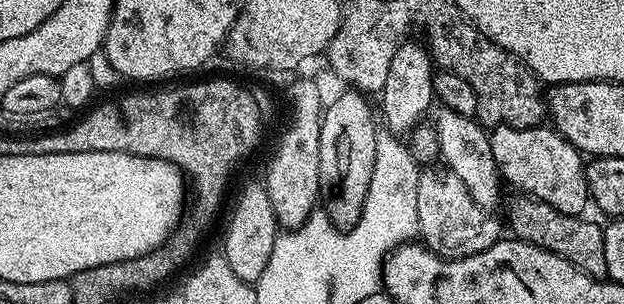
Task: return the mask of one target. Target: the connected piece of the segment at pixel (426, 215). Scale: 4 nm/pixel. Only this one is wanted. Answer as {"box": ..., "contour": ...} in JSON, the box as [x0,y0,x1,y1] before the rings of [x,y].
{"box":[418,165,502,259],"contour":[[[428,165],[421,170],[418,177],[418,235],[424,246],[441,259],[461,259],[490,249],[490,245],[502,238],[502,223],[496,217],[470,197],[470,189],[466,189],[461,179],[454,177],[447,167]]]}

